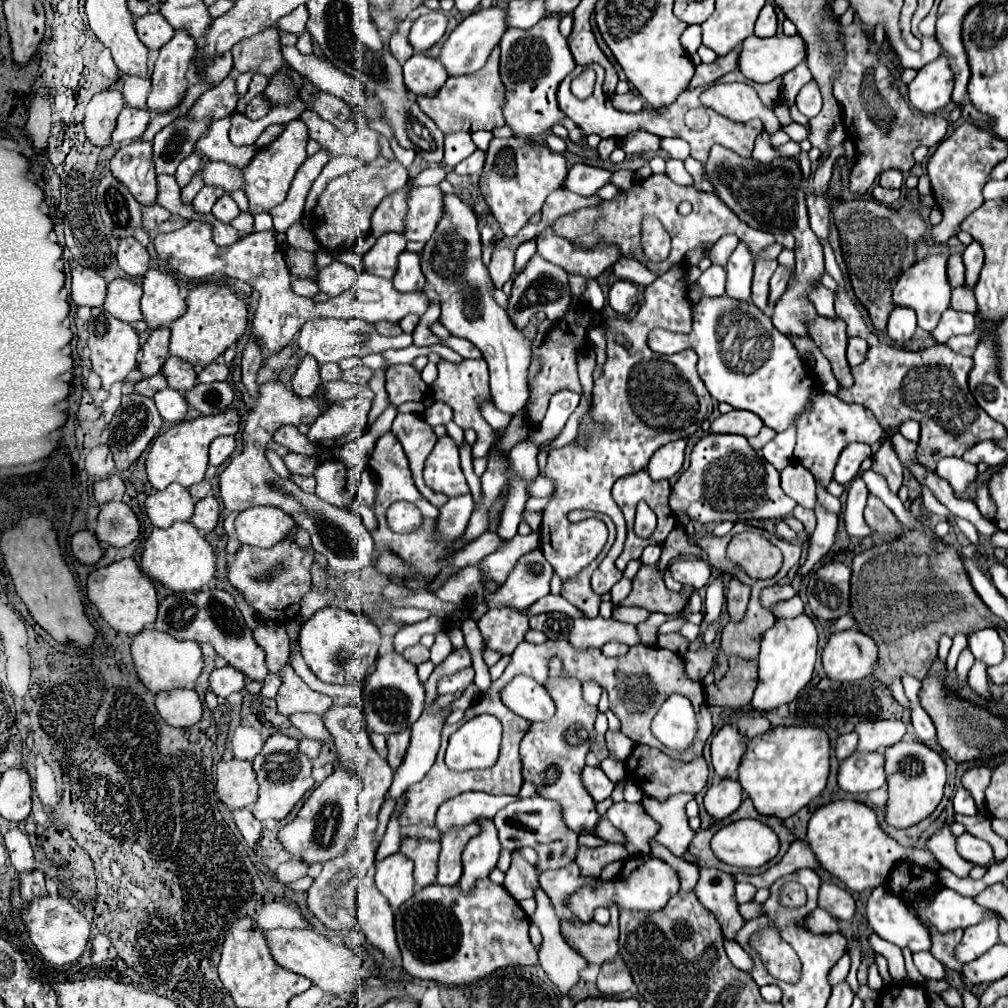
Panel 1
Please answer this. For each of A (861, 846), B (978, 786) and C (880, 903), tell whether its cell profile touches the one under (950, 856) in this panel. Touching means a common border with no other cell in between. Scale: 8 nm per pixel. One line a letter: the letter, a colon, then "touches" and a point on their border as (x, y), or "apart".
A: touches (933, 854)
B: apart
C: apart

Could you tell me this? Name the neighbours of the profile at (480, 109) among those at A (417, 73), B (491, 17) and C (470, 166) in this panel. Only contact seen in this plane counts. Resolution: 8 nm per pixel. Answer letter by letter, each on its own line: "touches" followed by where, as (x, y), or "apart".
A: touches (435, 93)
B: touches (475, 71)
C: apart

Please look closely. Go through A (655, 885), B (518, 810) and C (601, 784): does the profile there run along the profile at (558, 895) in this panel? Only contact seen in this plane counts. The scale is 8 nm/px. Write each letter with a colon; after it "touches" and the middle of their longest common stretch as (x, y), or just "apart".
A: touches (572, 894)
B: touches (557, 868)
C: apart

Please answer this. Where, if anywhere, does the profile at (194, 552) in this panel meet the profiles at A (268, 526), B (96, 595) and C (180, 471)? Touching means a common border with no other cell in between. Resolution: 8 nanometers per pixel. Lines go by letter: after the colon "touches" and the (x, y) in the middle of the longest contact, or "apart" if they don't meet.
A: apart
B: touches (147, 575)
C: apart

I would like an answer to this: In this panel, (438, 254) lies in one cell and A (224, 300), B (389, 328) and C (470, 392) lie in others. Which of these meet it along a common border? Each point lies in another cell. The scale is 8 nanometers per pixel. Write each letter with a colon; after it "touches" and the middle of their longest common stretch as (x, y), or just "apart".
A: apart
B: apart
C: touches (489, 377)

